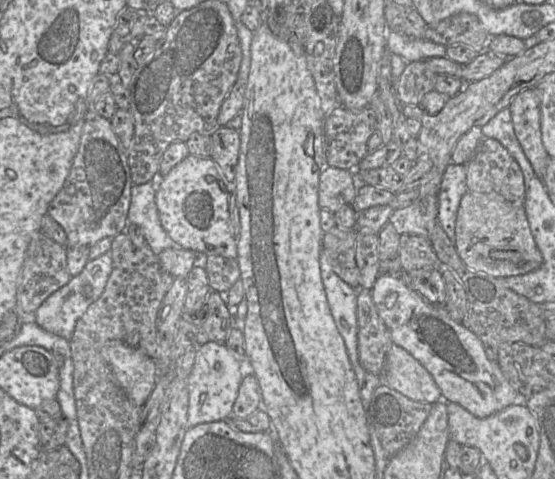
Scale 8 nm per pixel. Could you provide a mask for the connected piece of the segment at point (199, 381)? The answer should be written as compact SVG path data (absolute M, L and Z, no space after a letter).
M207 342L196 347L195 362L187 377L189 392L187 423L189 428L233 418L233 404L237 398L242 378L248 372L244 366L244 363L223 343Z

